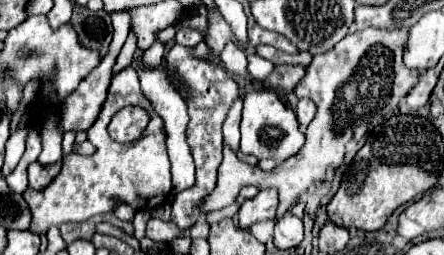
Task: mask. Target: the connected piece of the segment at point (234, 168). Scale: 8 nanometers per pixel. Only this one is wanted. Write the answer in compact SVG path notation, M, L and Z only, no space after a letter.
M365 28L361 32L355 34L347 34L333 50L325 52L325 54L317 54L313 56L313 62L307 66L307 74L305 78L297 84L295 96L297 98L311 98L317 106L315 118L313 122L307 126L305 130L305 146L289 160L281 162L275 166L273 172L263 172L259 166L249 166L245 162L241 162L233 150L225 144L223 146L223 162L219 166L219 176L217 176L217 188L205 198L203 202L203 212L211 212L211 210L219 210L231 202L235 202L235 198L239 196L239 190L243 186L257 186L257 188L271 188L277 186L279 194L279 205L276 213L277 218L281 218L297 200L303 192L315 188L315 182L325 180L325 172L329 166L341 166L343 156L345 156L345 146L353 136L353 128L365 120L369 120L371 116L379 114L383 110L384 114L393 112L399 104L399 100L417 84L419 72L411 70L403 64L403 44L407 42L407 28L395 28L395 30L381 30L381 28Z

